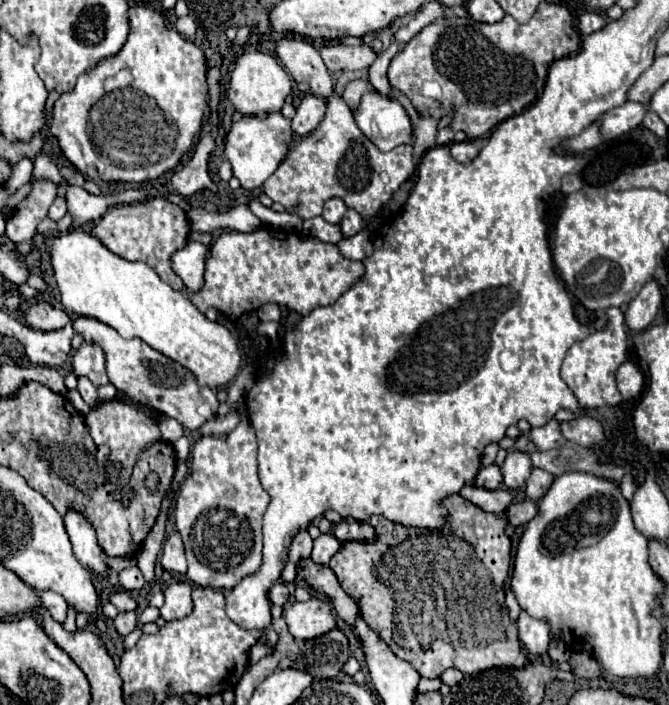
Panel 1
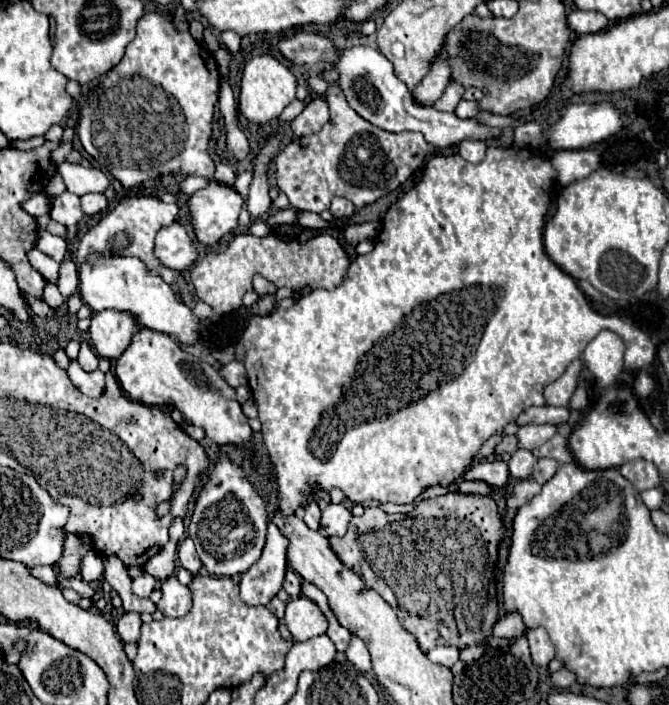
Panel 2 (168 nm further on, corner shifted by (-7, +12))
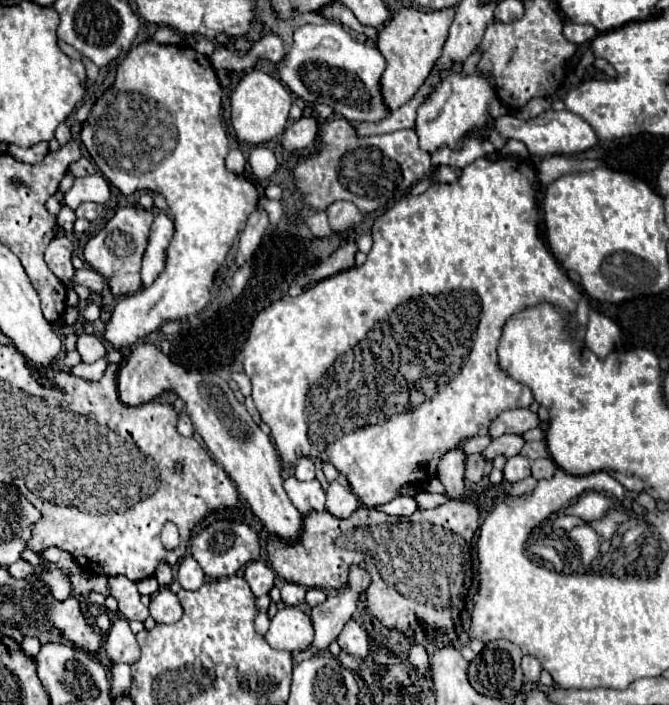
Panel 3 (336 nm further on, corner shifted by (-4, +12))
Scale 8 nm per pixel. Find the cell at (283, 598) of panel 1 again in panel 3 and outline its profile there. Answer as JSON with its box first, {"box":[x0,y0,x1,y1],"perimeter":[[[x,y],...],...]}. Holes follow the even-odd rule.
{"box":[282,582,306,606],"perimeter":[[[292,582],[282,584],[282,600],[286,602],[286,606],[300,606],[304,602],[304,596],[306,596],[304,586]]]}

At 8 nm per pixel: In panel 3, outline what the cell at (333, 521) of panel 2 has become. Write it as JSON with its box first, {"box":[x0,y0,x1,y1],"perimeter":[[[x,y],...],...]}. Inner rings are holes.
{"box":[326,480,360,518],"perimeter":[[[334,480],[328,484],[326,490],[326,508],[336,518],[348,518],[354,510],[360,508],[358,496],[352,492],[350,484],[346,480]]]}

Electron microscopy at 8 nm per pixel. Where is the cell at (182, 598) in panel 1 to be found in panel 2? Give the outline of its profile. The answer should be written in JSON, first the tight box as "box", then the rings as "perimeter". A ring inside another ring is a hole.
{"box":[157,574,193,616],"perimeter":[[[171,574],[163,584],[163,596],[157,604],[157,608],[165,614],[165,616],[183,616],[191,610],[193,604],[193,596],[189,586],[183,586],[175,574]]]}

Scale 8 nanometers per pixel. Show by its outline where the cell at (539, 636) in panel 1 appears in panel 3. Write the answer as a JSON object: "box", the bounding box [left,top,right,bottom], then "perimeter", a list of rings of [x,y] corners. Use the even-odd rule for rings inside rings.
{"box":[522,656,540,682],"perimeter":[[[524,656],[522,658],[522,672],[524,672],[524,680],[526,682],[538,682],[540,680],[540,662],[534,656]]]}

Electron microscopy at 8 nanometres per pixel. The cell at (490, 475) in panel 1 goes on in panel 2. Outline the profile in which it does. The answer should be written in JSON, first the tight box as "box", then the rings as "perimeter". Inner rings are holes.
{"box":[463,458,509,486],"perimeter":[[[497,458],[473,462],[463,476],[463,480],[483,480],[489,486],[503,486],[507,478],[509,478],[509,468],[503,460]]]}

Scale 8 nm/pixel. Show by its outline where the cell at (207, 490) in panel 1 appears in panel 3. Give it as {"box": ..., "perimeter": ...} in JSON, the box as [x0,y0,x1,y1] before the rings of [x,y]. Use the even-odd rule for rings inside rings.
{"box":[190,520,260,578],"perimeter":[[[222,520],[222,522],[210,524],[196,538],[192,538],[190,552],[206,576],[224,578],[224,576],[234,576],[244,564],[248,564],[250,560],[256,560],[260,554],[260,544],[258,544],[258,534],[250,526]]]}

